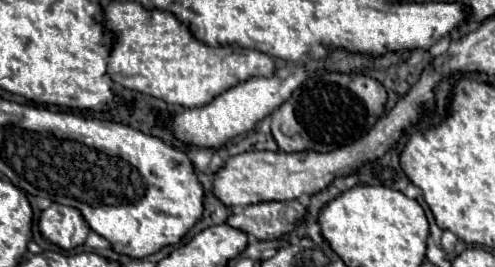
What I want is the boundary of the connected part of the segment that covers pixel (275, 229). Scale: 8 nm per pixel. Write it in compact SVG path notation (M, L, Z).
M297 200L261 202L233 210L227 224L255 236L257 240L275 240L295 228L295 224L303 218L303 210L305 206Z

